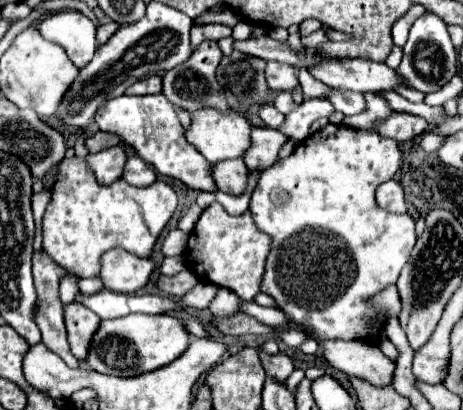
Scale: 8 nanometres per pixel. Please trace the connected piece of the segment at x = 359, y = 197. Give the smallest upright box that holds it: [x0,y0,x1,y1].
[250,124,416,340]

